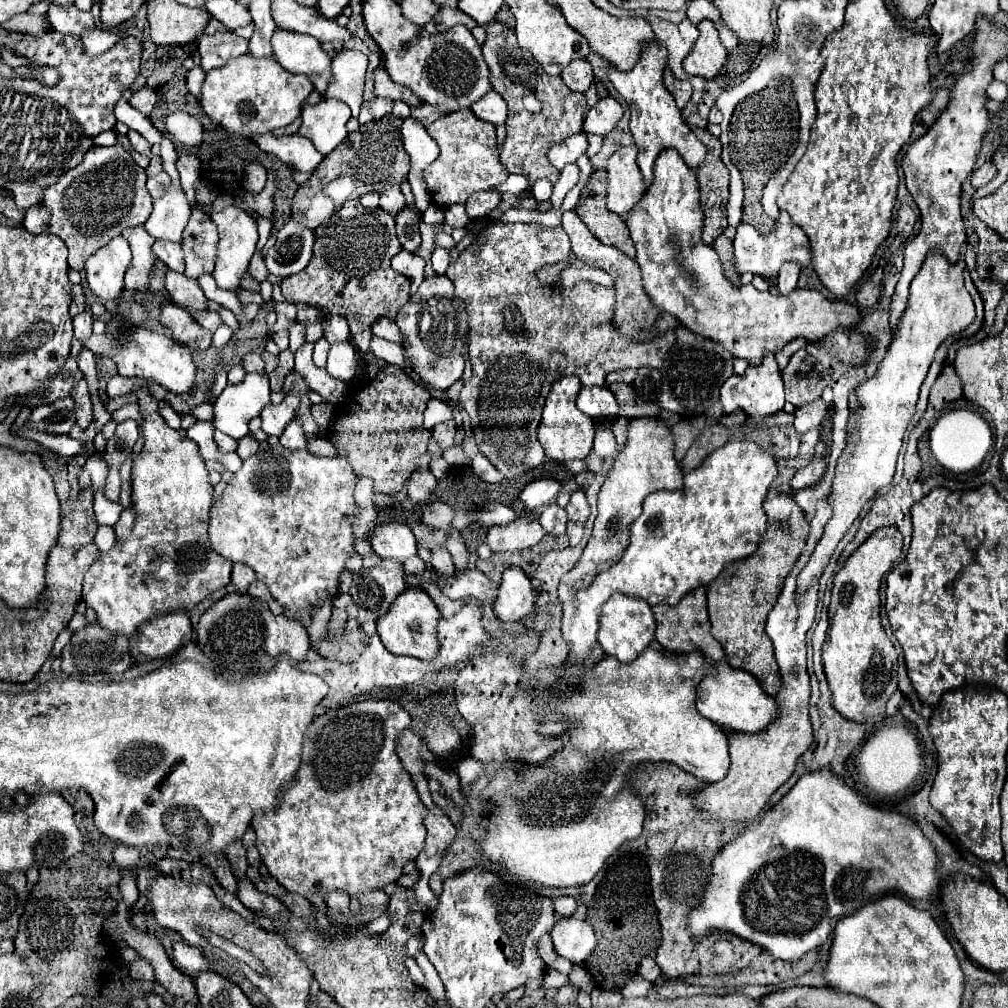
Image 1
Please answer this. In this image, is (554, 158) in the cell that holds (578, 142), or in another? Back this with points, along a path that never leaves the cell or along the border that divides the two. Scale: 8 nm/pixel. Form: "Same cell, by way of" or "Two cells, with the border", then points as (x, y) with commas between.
Same cell, by way of (566, 155)

